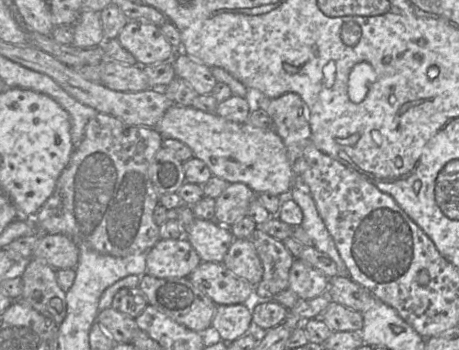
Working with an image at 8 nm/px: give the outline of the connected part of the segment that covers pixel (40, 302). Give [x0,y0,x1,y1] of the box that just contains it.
[18,258,66,326]

